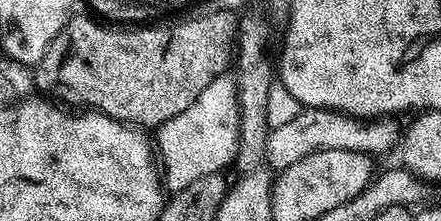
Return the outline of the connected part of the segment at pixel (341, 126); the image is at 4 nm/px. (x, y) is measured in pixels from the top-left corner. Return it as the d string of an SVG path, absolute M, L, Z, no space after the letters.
M303 107L296 119L272 128L268 135L268 163L275 171L282 171L293 167L293 163L301 163L301 159L317 151L340 149L341 151L361 151L372 155L387 153L394 145L396 148L401 137L401 129L391 123L393 122L360 121L331 109Z

